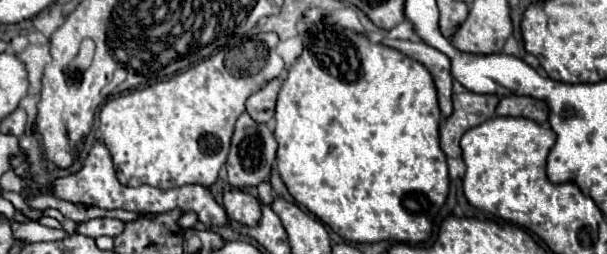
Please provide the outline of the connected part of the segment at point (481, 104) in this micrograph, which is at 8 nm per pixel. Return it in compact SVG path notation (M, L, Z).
M464 91L460 95L454 95L452 97L452 103L454 103L452 117L446 117L444 123L440 125L442 151L448 157L460 157L462 155L460 137L468 129L494 117L498 101L500 99L496 95L478 95L472 91Z

